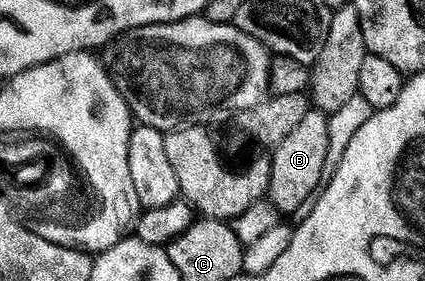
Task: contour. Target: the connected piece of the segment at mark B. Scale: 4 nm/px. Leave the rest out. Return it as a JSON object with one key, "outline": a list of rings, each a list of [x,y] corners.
{"outline":[[[310,107],[307,115],[303,115],[302,121],[287,135],[287,139],[272,146],[273,158],[270,159],[270,169],[267,170],[269,179],[267,200],[275,206],[278,214],[295,212],[301,204],[304,206],[318,192],[323,181],[323,162],[327,159],[328,122],[326,114]]]}

